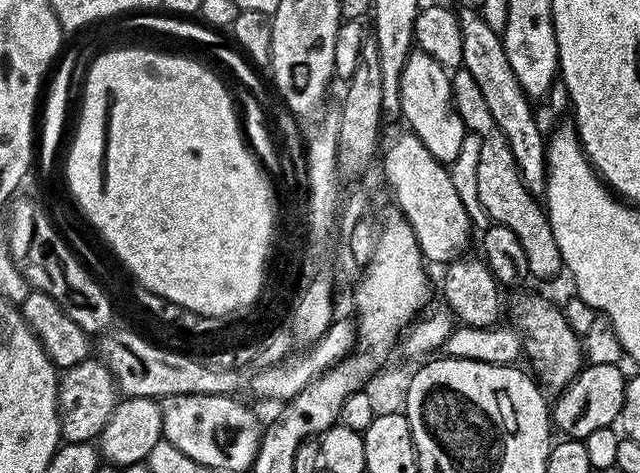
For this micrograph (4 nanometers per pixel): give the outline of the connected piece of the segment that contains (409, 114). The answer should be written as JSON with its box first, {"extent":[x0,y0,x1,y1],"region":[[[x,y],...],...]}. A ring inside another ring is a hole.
{"extent":[399,49,465,165],"region":[[[415,49],[405,61],[401,73],[401,97],[399,98],[401,119],[408,123],[410,134],[415,135],[433,157],[444,165],[450,165],[461,153],[461,141],[465,128],[455,108],[455,98],[451,92],[451,75],[426,52]]]}

